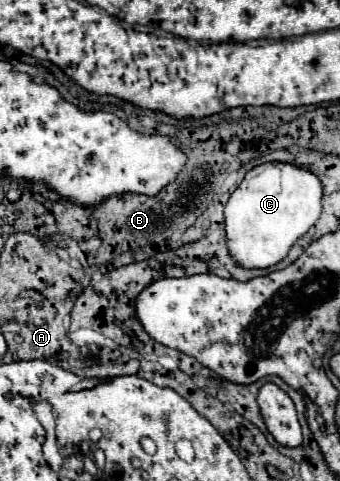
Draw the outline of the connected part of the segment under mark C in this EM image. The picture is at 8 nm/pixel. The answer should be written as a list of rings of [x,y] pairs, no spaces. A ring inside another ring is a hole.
[[[285,161],[253,167],[225,205],[229,253],[247,269],[263,269],[279,263],[291,245],[319,219],[321,201],[323,183],[309,167]]]

